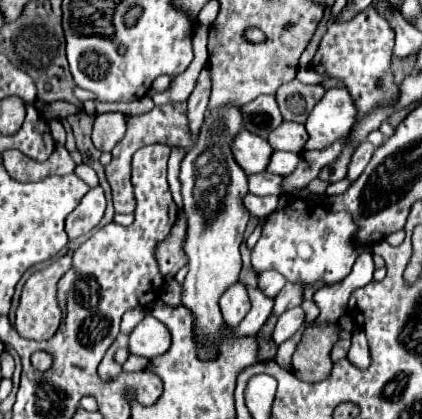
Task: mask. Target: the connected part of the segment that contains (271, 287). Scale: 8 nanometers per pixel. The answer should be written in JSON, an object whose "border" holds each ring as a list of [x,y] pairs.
{"border":[[[266,271],[260,275],[258,281],[258,287],[266,297],[274,297],[284,285],[286,285],[286,277],[282,277],[282,273],[278,271]]]}

